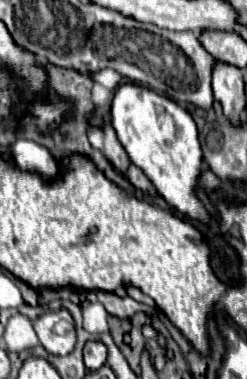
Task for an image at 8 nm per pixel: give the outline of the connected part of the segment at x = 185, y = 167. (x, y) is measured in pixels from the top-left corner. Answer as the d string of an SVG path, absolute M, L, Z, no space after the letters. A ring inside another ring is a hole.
M122 83L112 99L112 127L118 141L126 149L130 161L138 165L154 183L156 191L180 213L208 223L208 213L194 195L194 185L200 175L202 149L198 129L192 115L176 101L136 83Z

